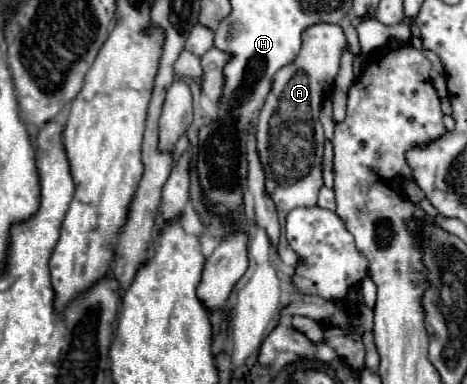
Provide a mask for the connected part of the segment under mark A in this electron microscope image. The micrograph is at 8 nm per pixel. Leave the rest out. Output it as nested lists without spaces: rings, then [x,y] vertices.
[[[315,24],[303,32],[303,46],[297,60],[283,66],[273,76],[271,96],[277,98],[277,108],[269,120],[269,176],[267,194],[273,202],[297,202],[297,206],[317,206],[317,192],[323,186],[323,130],[319,122],[319,108],[327,94],[335,86],[335,78],[341,66],[341,52],[345,48],[345,34],[341,26]]]

